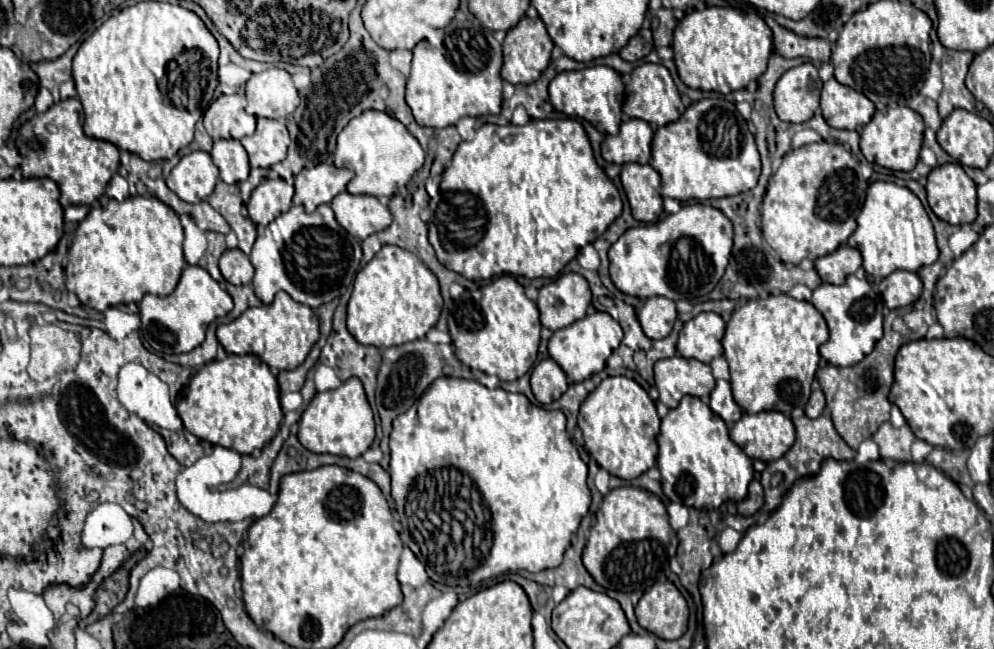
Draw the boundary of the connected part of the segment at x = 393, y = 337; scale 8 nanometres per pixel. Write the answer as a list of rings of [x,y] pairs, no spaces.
[[[382,246],[376,256],[356,274],[348,300],[348,332],[370,346],[400,346],[424,338],[436,326],[442,310],[442,296],[436,276],[408,250]]]

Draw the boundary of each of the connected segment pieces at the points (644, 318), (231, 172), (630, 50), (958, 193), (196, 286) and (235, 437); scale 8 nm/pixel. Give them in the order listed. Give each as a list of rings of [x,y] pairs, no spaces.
[[[652,296],[644,302],[642,310],[638,312],[638,320],[648,338],[666,338],[676,320],[676,306],[664,296]]]
[[[216,140],[210,156],[220,168],[220,178],[226,184],[238,184],[248,178],[248,156],[238,140]]]
[[[642,30],[628,40],[628,44],[618,52],[618,56],[622,60],[628,60],[628,62],[642,60]]]
[[[942,164],[928,174],[928,204],[948,224],[972,224],[976,220],[976,184],[960,164]]]
[[[186,266],[182,276],[168,296],[146,294],[140,300],[140,318],[142,318],[142,336],[150,348],[158,354],[182,354],[190,352],[204,342],[206,328],[212,320],[226,316],[232,310],[232,298],[218,282],[200,266]]]
[[[228,354],[224,360],[204,364],[192,376],[176,402],[176,410],[190,430],[200,440],[218,444],[238,454],[252,454],[264,448],[280,428],[280,388],[270,368],[254,354]]]

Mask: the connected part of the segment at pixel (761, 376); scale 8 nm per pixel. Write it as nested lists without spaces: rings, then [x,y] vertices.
[[[778,294],[740,304],[722,336],[736,404],[748,414],[778,410],[790,416],[796,406],[804,406],[810,398],[810,386],[820,362],[818,346],[826,340],[826,320],[810,302]]]

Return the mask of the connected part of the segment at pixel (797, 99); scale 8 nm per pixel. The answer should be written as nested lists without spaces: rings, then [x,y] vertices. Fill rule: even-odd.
[[[806,62],[782,74],[774,88],[774,108],[780,120],[800,124],[814,116],[820,100],[822,80],[814,64]]]

